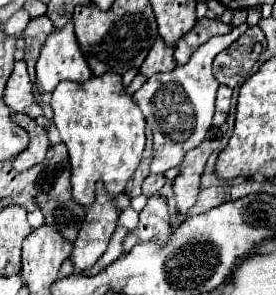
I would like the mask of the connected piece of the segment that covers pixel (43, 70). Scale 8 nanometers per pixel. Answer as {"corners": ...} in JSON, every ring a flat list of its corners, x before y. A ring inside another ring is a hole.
{"corners":[[68,23,64,29,54,31,36,61,36,81,40,91,48,97,54,87,68,79,76,83,84,83,92,77,92,71,76,43,74,27]]}

